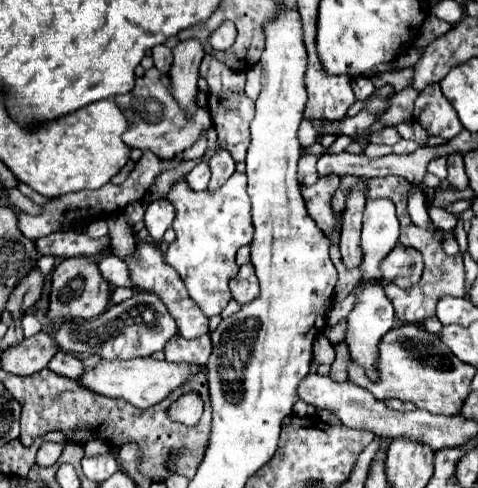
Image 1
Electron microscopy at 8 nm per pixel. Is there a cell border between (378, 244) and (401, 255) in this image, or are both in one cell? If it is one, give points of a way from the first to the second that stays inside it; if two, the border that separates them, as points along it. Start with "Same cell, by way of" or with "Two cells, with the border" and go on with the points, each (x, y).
Two cells, with the border (378, 283), (381, 278), (381, 272), (379, 271), (380, 262), (399, 243)

